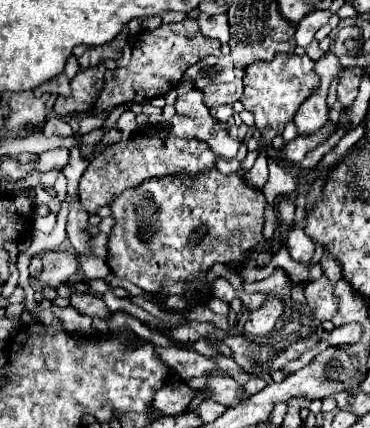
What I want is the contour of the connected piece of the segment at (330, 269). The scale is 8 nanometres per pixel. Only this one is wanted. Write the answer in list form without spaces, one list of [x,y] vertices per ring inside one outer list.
[[[322,255],[320,259],[322,271],[331,281],[337,282],[341,279],[342,268],[340,263],[335,259],[326,259],[326,255]]]

